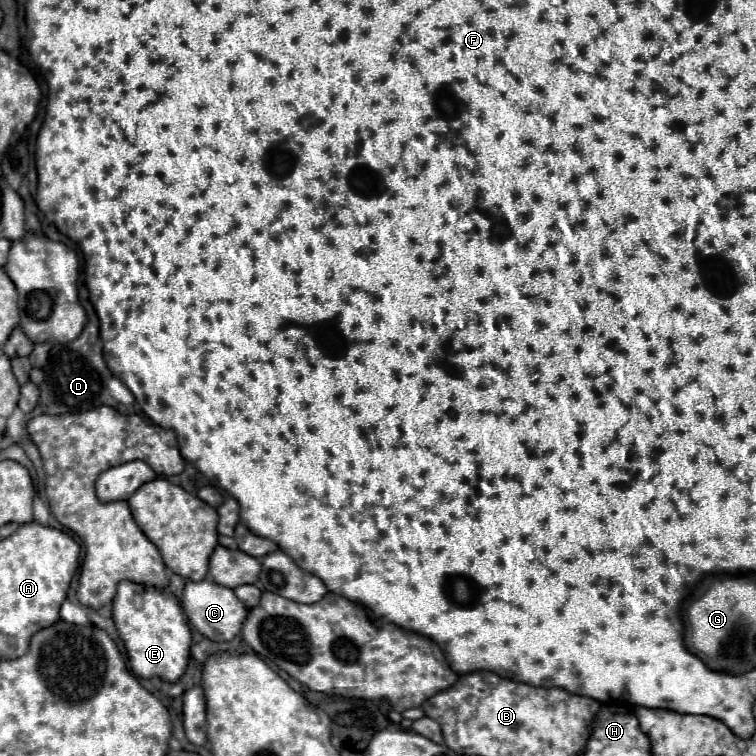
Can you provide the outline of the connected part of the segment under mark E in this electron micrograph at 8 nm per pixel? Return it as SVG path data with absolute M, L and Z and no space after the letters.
M129 580L119 582L113 598L113 622L119 630L119 638L125 644L129 666L135 676L159 676L167 682L175 682L183 676L189 662L191 632L179 602L167 590Z

